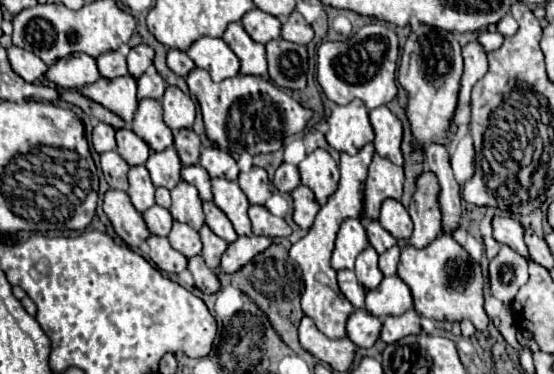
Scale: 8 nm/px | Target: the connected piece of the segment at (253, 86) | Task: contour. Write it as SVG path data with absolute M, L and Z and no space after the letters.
M195 67L187 75L187 85L189 85L189 91L199 101L207 137L219 149L225 149L233 155L239 155L247 149L253 155L273 153L281 149L285 137L291 137L303 131L307 121L313 115L307 107L303 107L299 101L289 97L283 89L277 89L273 83L261 77L237 75L221 83L215 83L209 77L209 73L205 73L205 69Z

